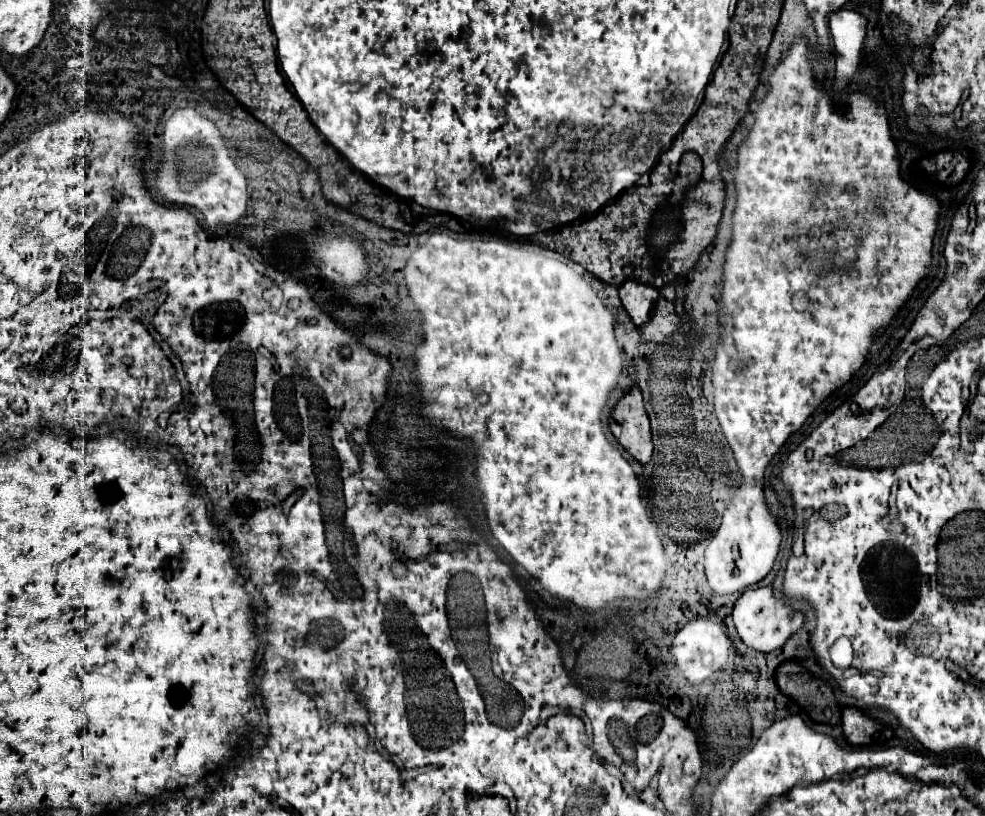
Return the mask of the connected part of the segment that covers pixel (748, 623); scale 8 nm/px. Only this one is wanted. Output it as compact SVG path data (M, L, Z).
M772 587L746 589L740 595L740 599L736 601L736 605L734 605L732 619L734 619L734 627L736 627L738 635L740 635L740 639L748 647L752 647L752 649L756 649L760 653L770 653L770 651L782 647L786 643L786 639L804 625L804 615L792 611L780 599L776 599L772 595Z

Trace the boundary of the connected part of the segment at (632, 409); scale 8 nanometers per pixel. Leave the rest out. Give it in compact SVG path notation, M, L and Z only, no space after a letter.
M632 387L616 405L610 419L610 431L618 443L640 463L646 465L652 459L652 433L650 421L642 403L642 393Z

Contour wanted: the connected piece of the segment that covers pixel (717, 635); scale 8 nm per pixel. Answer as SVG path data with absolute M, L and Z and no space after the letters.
M696 619L686 623L674 637L674 643L670 647L670 655L672 655L672 663L676 667L676 671L680 675L686 677L686 681L690 685L700 685L704 681L708 681L710 677L714 677L716 673L726 671L728 659L730 659L730 637L724 635L722 625L712 623L708 619Z

